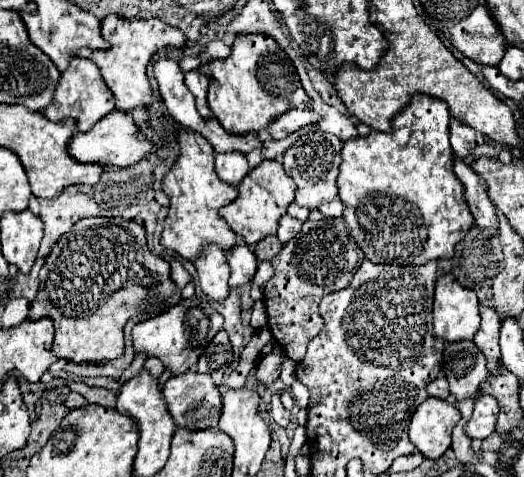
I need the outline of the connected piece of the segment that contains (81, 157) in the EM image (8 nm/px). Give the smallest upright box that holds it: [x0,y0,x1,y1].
[70,110,152,166]

